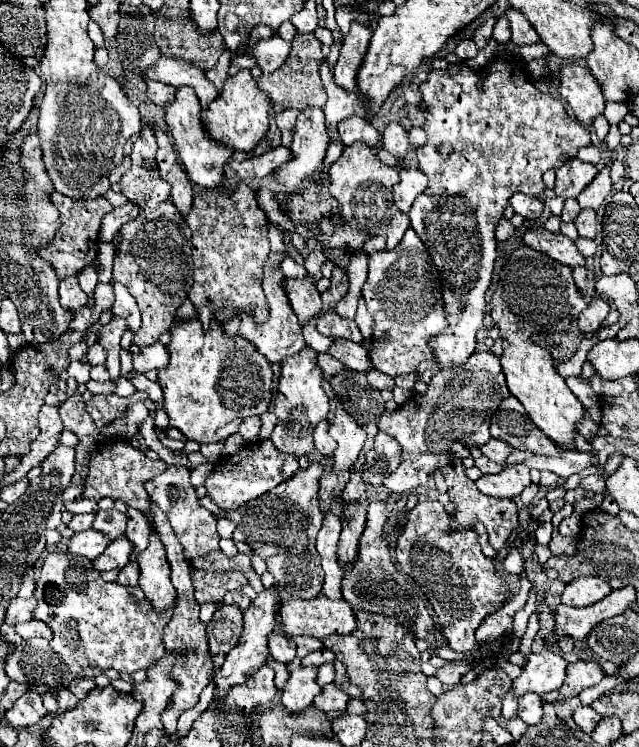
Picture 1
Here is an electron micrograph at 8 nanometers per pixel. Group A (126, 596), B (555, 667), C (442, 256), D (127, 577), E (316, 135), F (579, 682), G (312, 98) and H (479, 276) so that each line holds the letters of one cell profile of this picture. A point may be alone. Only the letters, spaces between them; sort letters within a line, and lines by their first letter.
A
B
C H
D
E
F
G

